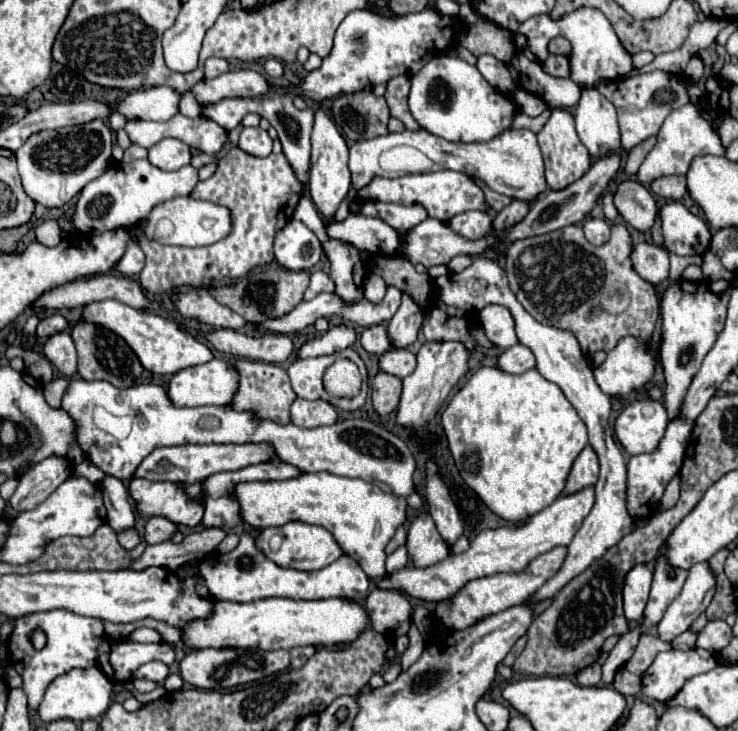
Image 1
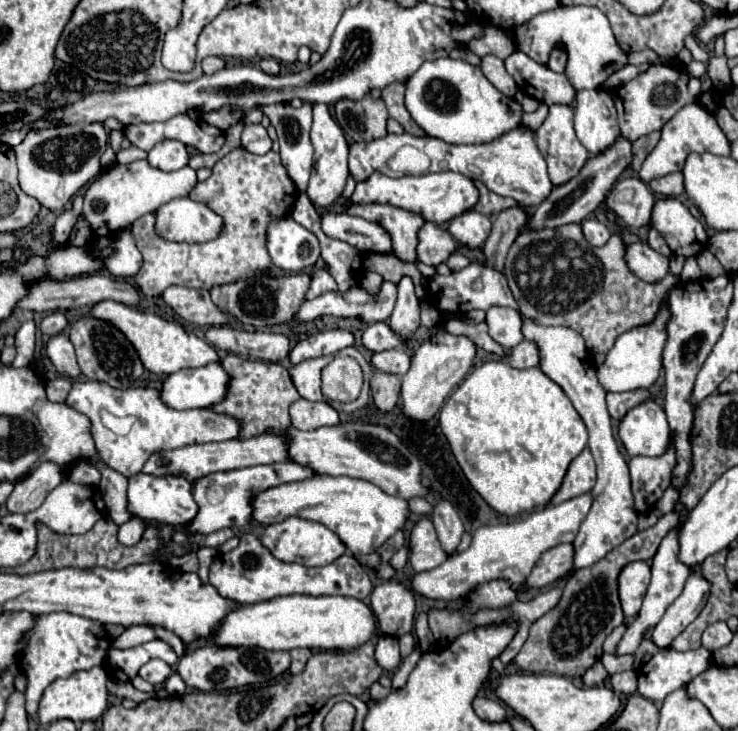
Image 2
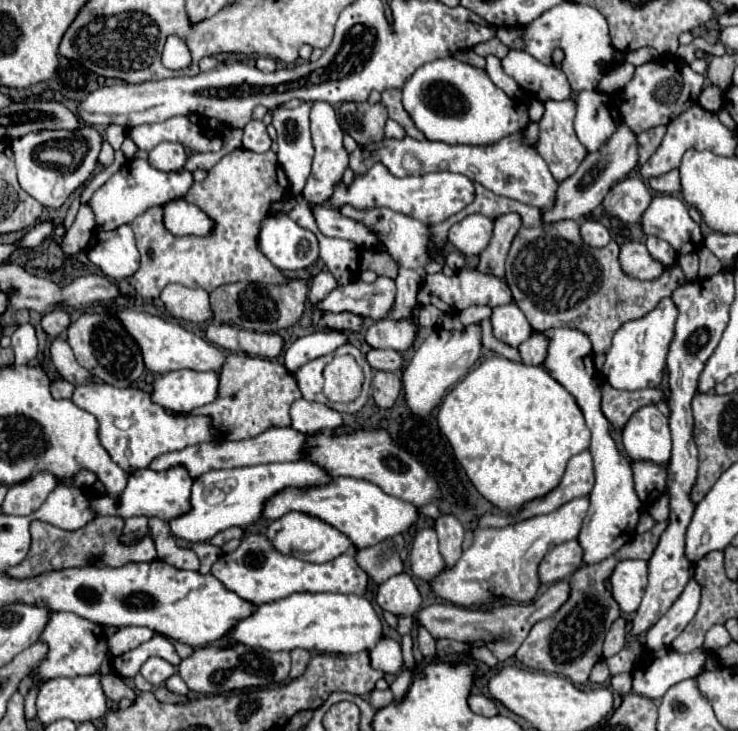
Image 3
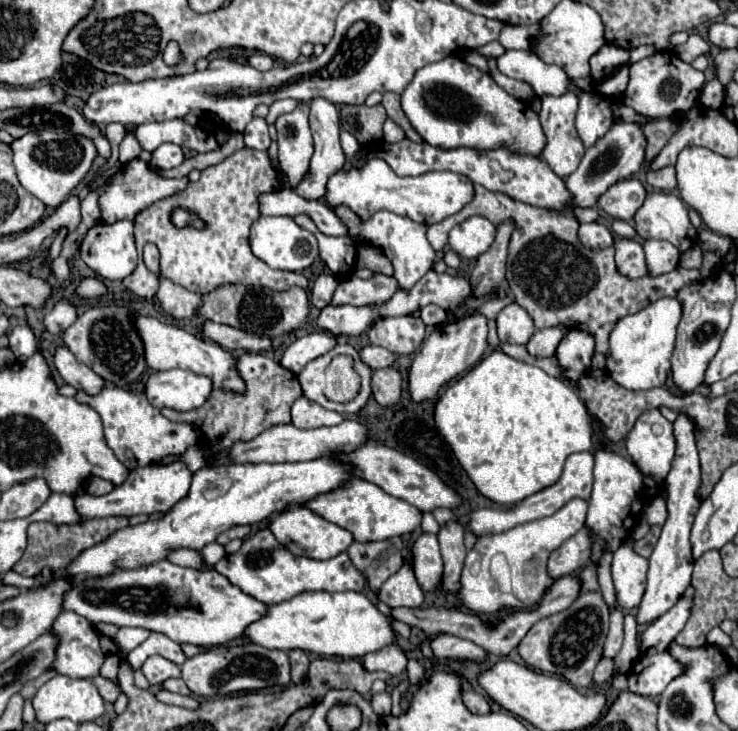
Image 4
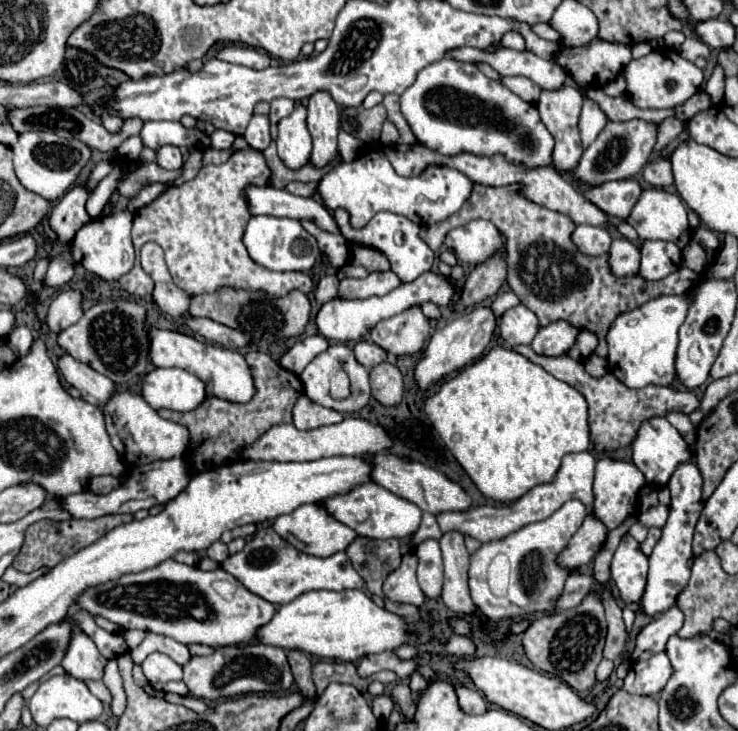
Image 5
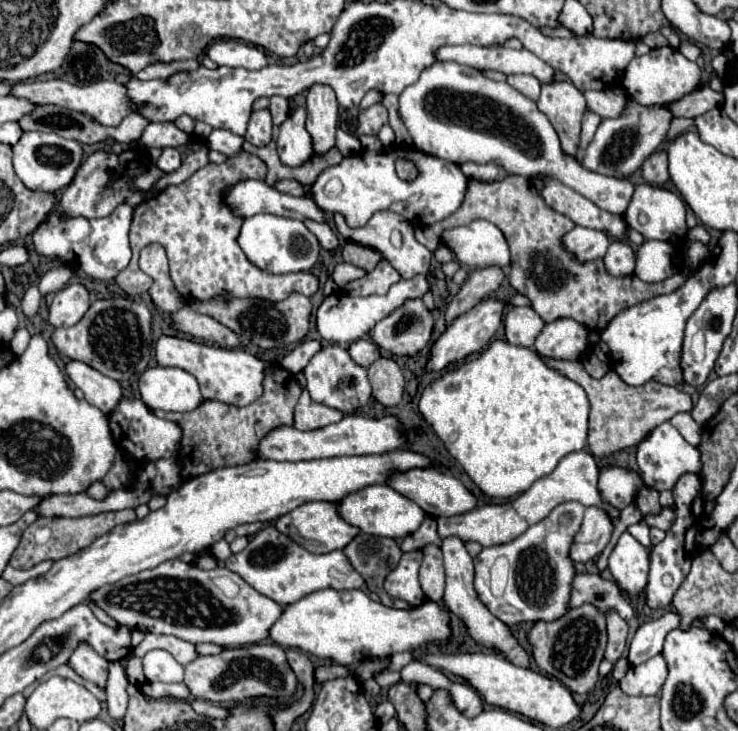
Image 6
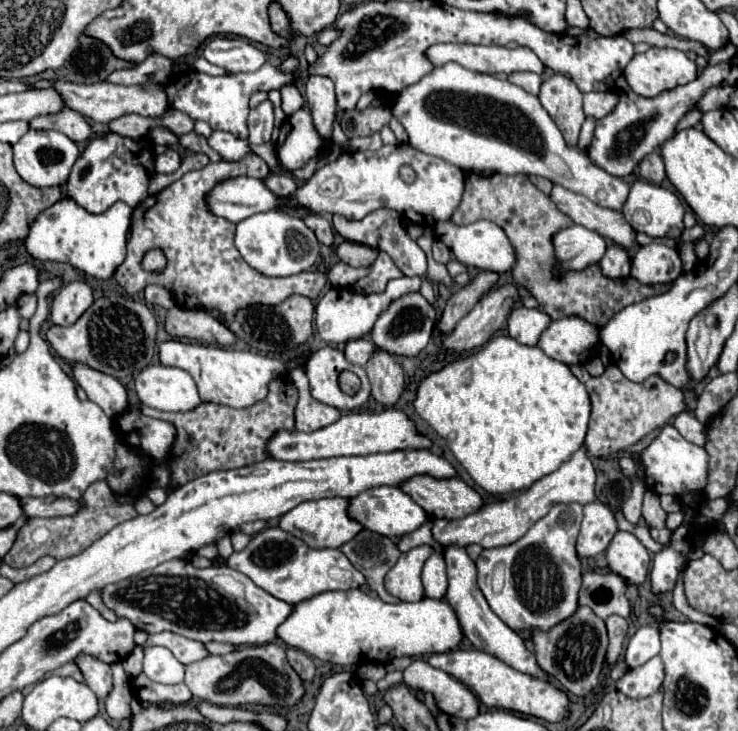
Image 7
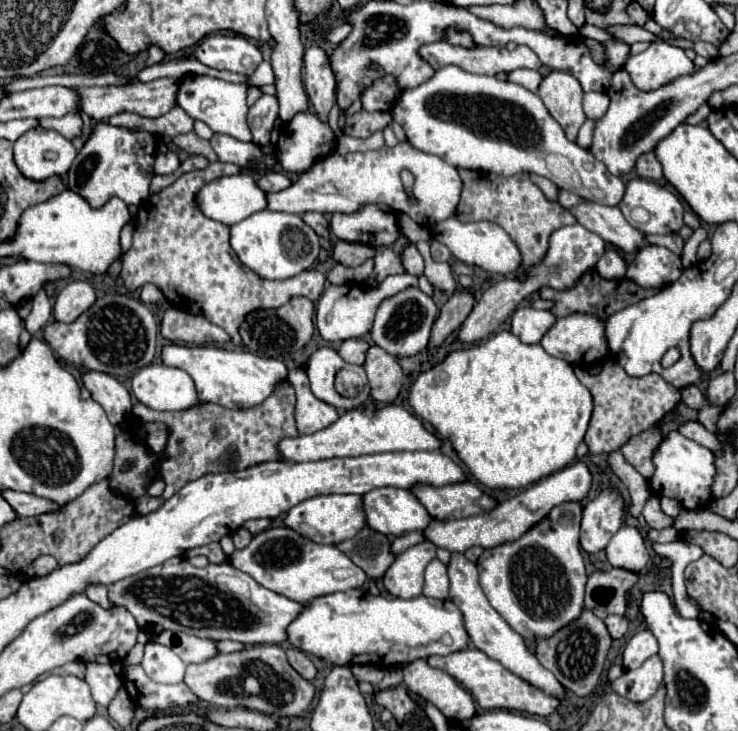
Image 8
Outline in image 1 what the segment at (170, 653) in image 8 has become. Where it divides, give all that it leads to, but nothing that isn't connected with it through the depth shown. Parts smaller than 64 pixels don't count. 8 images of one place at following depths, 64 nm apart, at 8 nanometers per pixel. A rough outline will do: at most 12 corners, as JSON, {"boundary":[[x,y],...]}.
{"boundary":[[154,660],[140,666],[134,678],[162,684],[168,674],[164,662]]}

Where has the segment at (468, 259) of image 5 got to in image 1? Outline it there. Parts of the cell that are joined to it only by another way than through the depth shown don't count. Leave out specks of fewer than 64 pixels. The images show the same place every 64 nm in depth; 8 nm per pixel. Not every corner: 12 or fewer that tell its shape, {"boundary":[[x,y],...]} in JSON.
{"boundary":[[482,210],[454,216],[448,226],[468,238],[484,238],[492,216]]}

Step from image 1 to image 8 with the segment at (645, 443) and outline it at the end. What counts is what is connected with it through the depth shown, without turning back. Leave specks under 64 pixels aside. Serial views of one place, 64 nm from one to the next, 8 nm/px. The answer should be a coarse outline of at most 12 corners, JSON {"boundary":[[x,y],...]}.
{"boundary":[[666,434],[650,490],[688,510],[712,502],[712,450]]}

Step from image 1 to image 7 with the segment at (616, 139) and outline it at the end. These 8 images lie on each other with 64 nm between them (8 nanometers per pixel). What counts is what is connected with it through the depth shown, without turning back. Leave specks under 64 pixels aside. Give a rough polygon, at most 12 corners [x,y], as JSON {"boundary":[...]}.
{"boundary":[[586,118],[580,130],[578,148],[586,150],[590,146],[596,120]]}

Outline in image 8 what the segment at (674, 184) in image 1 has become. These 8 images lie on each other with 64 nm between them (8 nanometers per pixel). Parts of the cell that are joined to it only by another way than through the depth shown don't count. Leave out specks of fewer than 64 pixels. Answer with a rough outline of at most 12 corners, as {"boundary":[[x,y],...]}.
{"boundary":[[654,152],[638,158],[636,172],[646,180],[660,180],[662,166]]}

